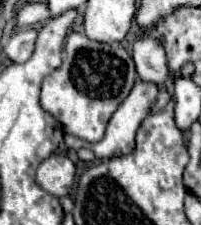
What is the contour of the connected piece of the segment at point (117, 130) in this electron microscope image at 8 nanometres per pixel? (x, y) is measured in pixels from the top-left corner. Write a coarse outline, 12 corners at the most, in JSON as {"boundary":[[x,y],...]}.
{"boundary":[[137,79],[99,143],[67,135],[73,149],[97,159],[127,155],[135,133],[157,99],[157,85]]}

